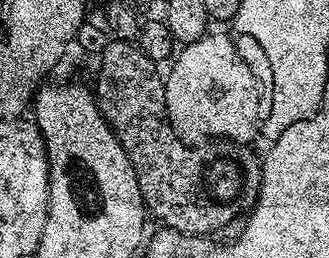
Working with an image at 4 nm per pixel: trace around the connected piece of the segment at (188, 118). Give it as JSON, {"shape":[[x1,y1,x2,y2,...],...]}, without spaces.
{"shape":[[206,33,202,39,195,41,194,43,186,43,176,52,175,58,172,60,169,75,168,73,164,76,165,84,165,112,167,116,167,123,172,127,174,133,178,138,184,140,188,144,200,144,202,141,216,141,216,140,228,140,233,145,239,145,238,143,247,143,243,145,249,145,249,142,253,138,258,138,261,130,261,125,265,120,265,116,269,114,269,106,273,103,273,96,267,90,263,84,257,80,257,75,252,71,251,68,245,64,243,56,237,52,237,47,228,39,225,35,213,35,214,33]]}

